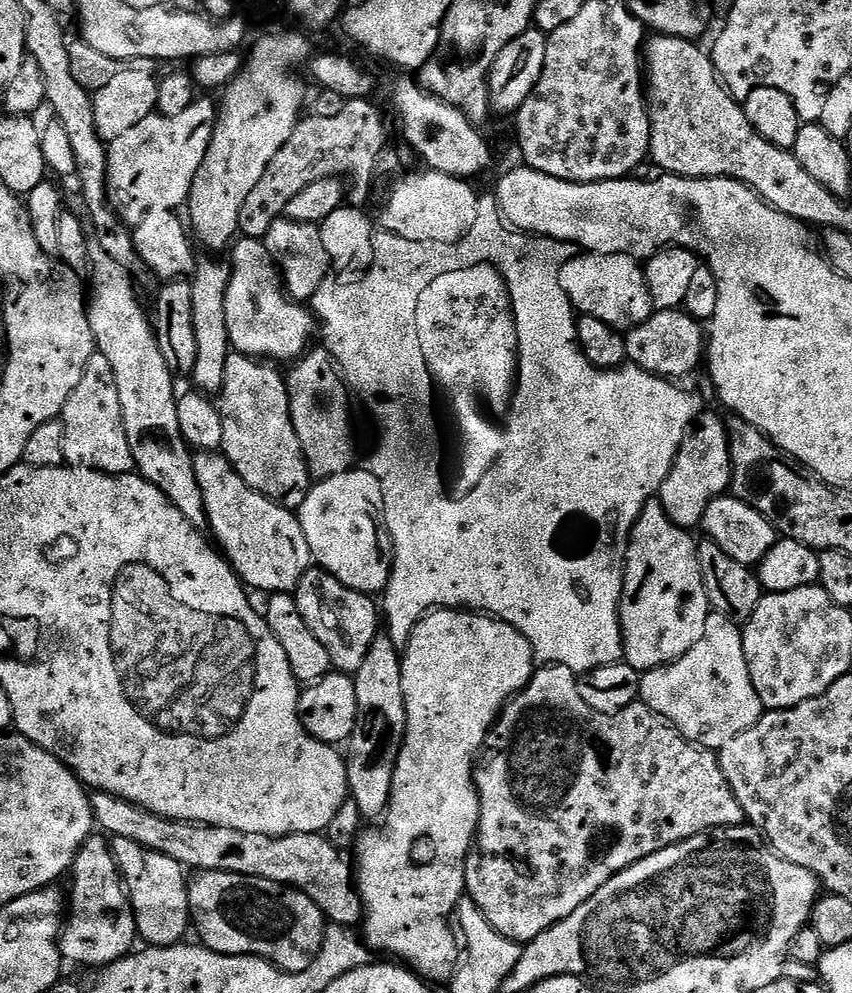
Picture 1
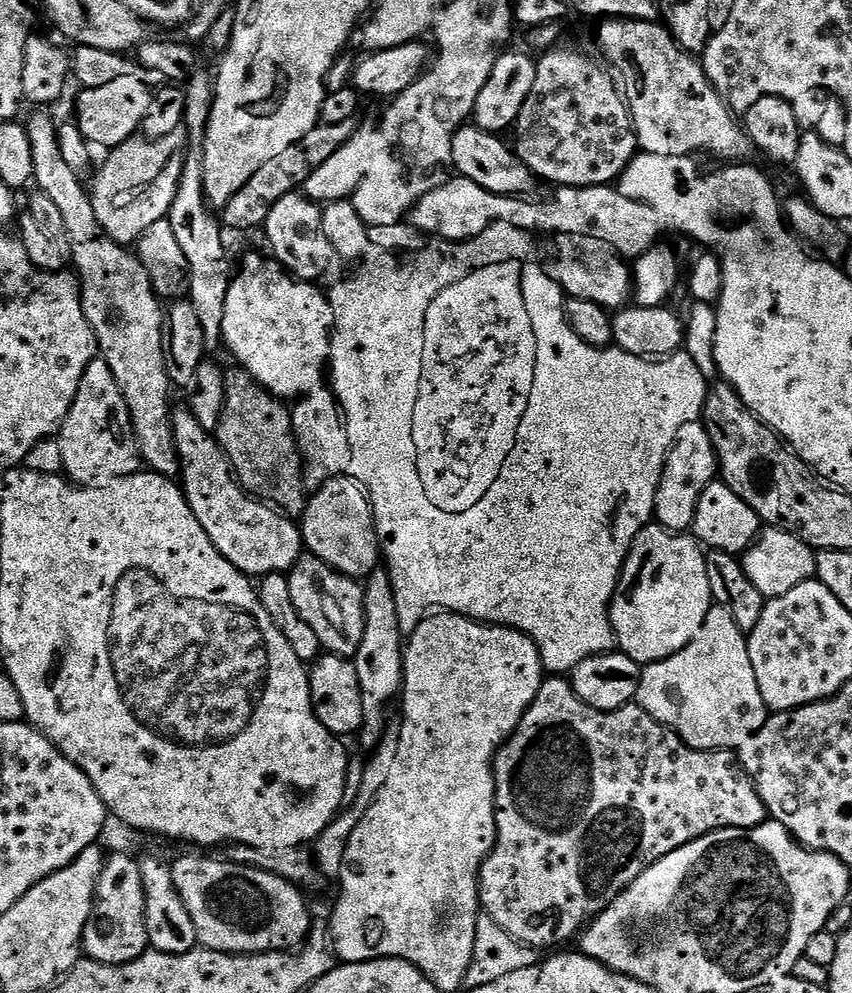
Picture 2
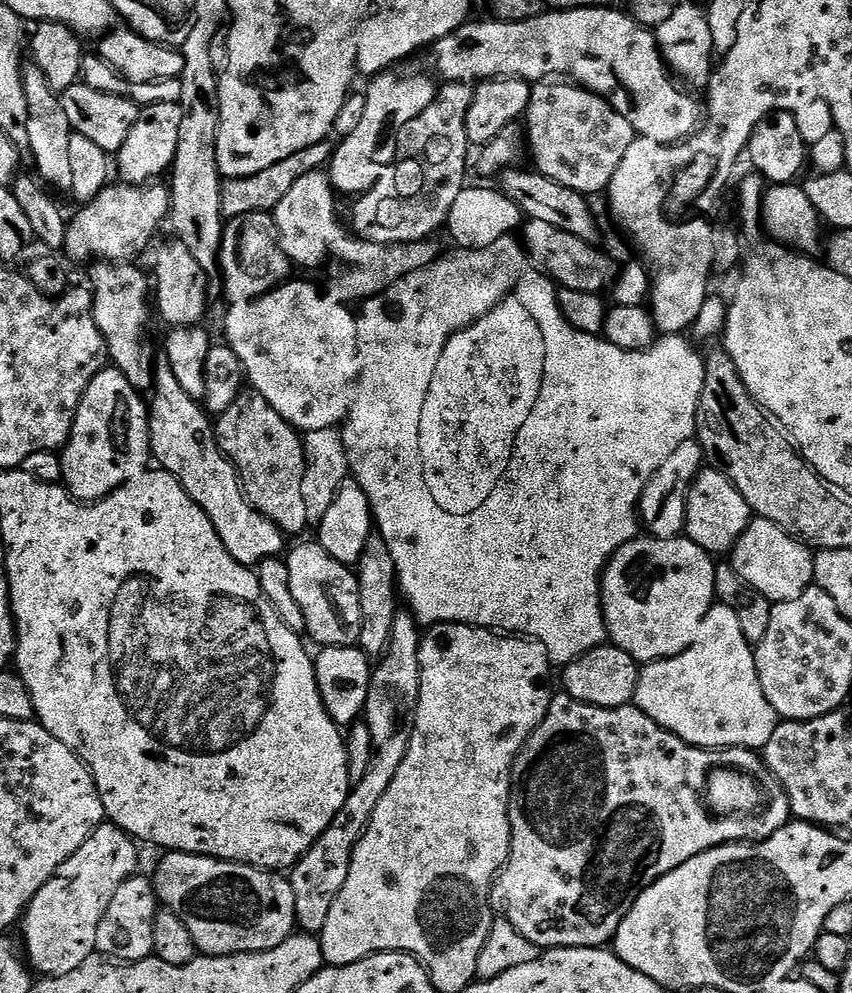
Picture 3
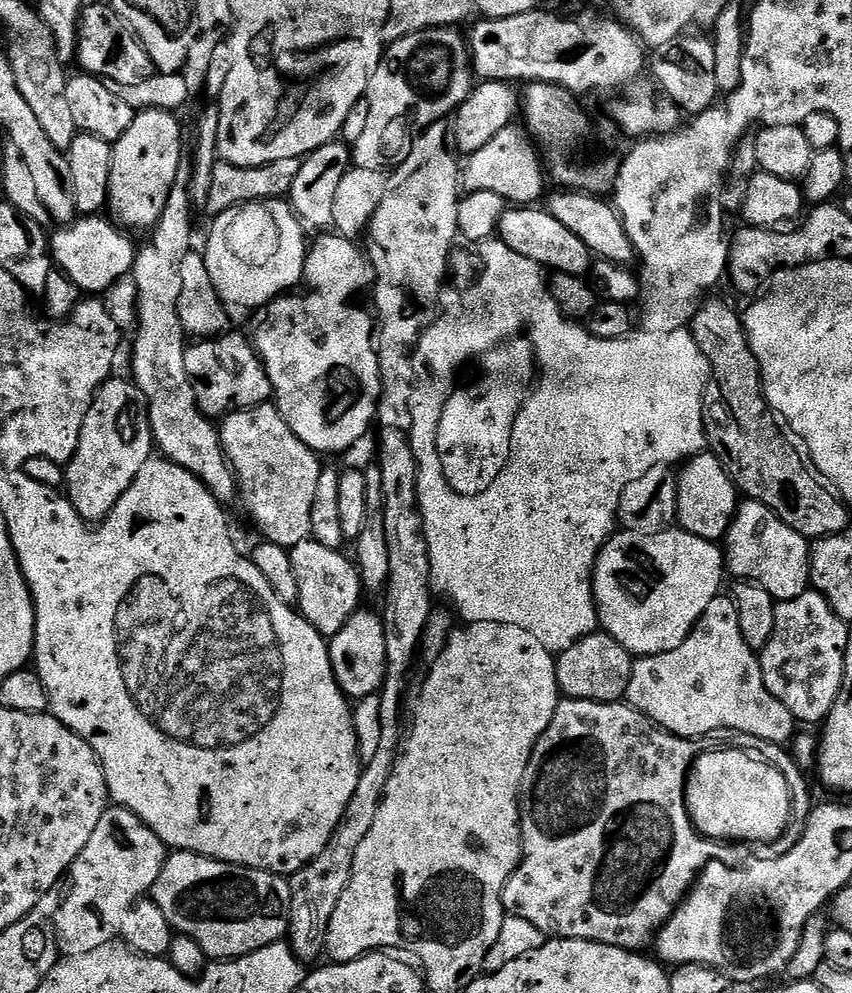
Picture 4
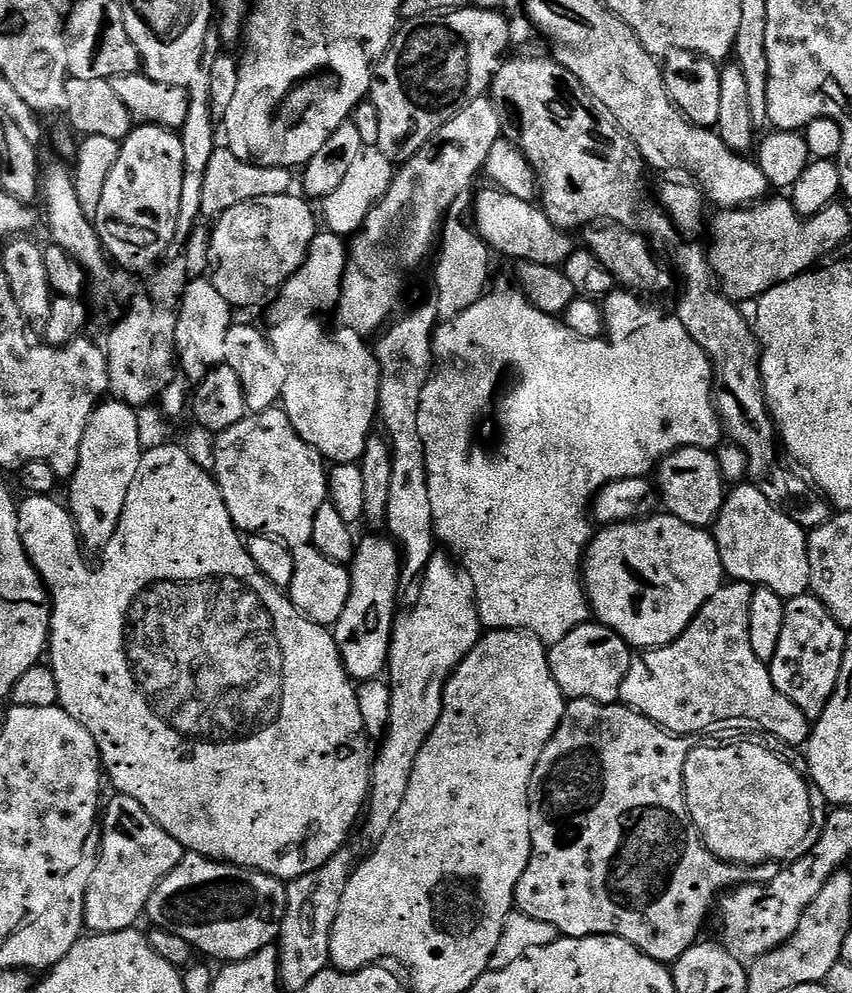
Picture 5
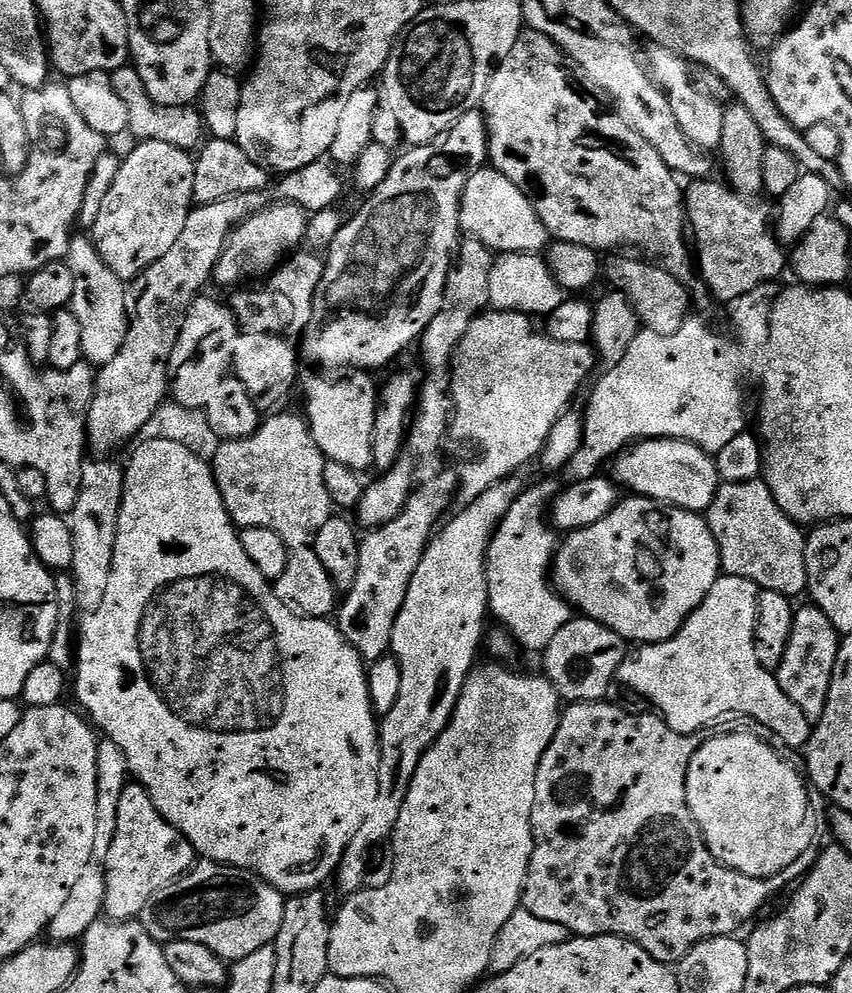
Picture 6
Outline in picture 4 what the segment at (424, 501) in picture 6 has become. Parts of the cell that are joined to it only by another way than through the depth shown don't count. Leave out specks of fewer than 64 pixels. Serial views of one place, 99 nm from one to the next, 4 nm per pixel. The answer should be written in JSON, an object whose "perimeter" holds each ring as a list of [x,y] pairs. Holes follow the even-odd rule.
{"perimeter":[[[357,610],[338,630],[338,634],[331,637],[328,649],[330,662],[334,666],[334,678],[349,701],[357,702],[367,696],[375,696],[384,687],[384,680],[388,677],[388,663],[386,662],[386,630],[383,619],[372,612]]]}

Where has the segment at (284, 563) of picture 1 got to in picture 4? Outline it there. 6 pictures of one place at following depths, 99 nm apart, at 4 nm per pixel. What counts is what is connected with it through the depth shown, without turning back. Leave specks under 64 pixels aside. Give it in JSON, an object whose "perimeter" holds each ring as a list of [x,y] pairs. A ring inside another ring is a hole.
{"perimeter":[[[180,171],[176,185],[166,204],[166,210],[154,231],[152,241],[145,248],[141,247],[136,253],[136,265],[130,276],[136,279],[136,304],[140,307],[140,329],[136,332],[136,349],[132,352],[131,379],[144,396],[148,406],[148,421],[152,427],[152,438],[159,455],[165,460],[173,460],[182,470],[190,470],[194,478],[198,478],[214,494],[214,498],[221,504],[228,506],[238,496],[238,485],[232,475],[232,466],[228,457],[224,455],[224,448],[220,445],[220,433],[217,425],[198,410],[198,398],[194,398],[194,386],[188,381],[186,374],[186,333],[182,326],[178,298],[182,294],[182,262],[186,254],[193,251],[192,244],[192,207],[194,201],[190,195],[190,176],[187,171]]]}

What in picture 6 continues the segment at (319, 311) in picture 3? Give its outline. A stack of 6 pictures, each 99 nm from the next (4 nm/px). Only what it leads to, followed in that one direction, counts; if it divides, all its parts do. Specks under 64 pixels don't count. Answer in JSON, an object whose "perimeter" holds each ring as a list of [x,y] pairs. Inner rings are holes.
{"perimeter":[[[356,370],[348,376],[345,380],[312,380],[308,384],[308,412],[306,411],[307,419],[310,421],[312,430],[312,437],[316,445],[322,450],[322,454],[334,462],[342,462],[342,466],[350,466],[356,473],[363,473],[363,468],[366,470],[372,468],[372,439],[374,438],[374,414],[376,413],[376,398],[378,395],[378,384],[371,380],[369,373],[364,370]]]}

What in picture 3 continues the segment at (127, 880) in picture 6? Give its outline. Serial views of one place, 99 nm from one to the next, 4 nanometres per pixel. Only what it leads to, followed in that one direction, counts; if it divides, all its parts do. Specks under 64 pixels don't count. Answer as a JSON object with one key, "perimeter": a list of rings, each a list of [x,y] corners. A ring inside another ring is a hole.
{"perimeter":[[[105,822],[86,838],[86,842],[66,862],[60,864],[60,868],[42,890],[28,903],[28,910],[22,917],[22,928],[24,924],[23,947],[31,967],[41,977],[61,976],[70,974],[70,970],[78,970],[82,962],[93,959],[97,955],[96,939],[98,928],[102,926],[102,918],[114,902],[114,894],[118,894],[118,886],[126,882],[131,876],[137,875],[140,864],[140,852],[137,841],[133,840],[127,832],[123,832],[117,824]]]}

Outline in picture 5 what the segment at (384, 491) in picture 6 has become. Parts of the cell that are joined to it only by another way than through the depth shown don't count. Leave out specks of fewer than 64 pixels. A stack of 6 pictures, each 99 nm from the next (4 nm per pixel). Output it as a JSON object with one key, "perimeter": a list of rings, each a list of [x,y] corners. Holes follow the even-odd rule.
{"perimeter":[[[448,218],[440,239],[440,258],[436,266],[436,292],[434,303],[437,313],[444,318],[460,316],[470,306],[476,304],[489,289],[494,254],[479,233],[468,228],[467,221],[461,218]]]}

